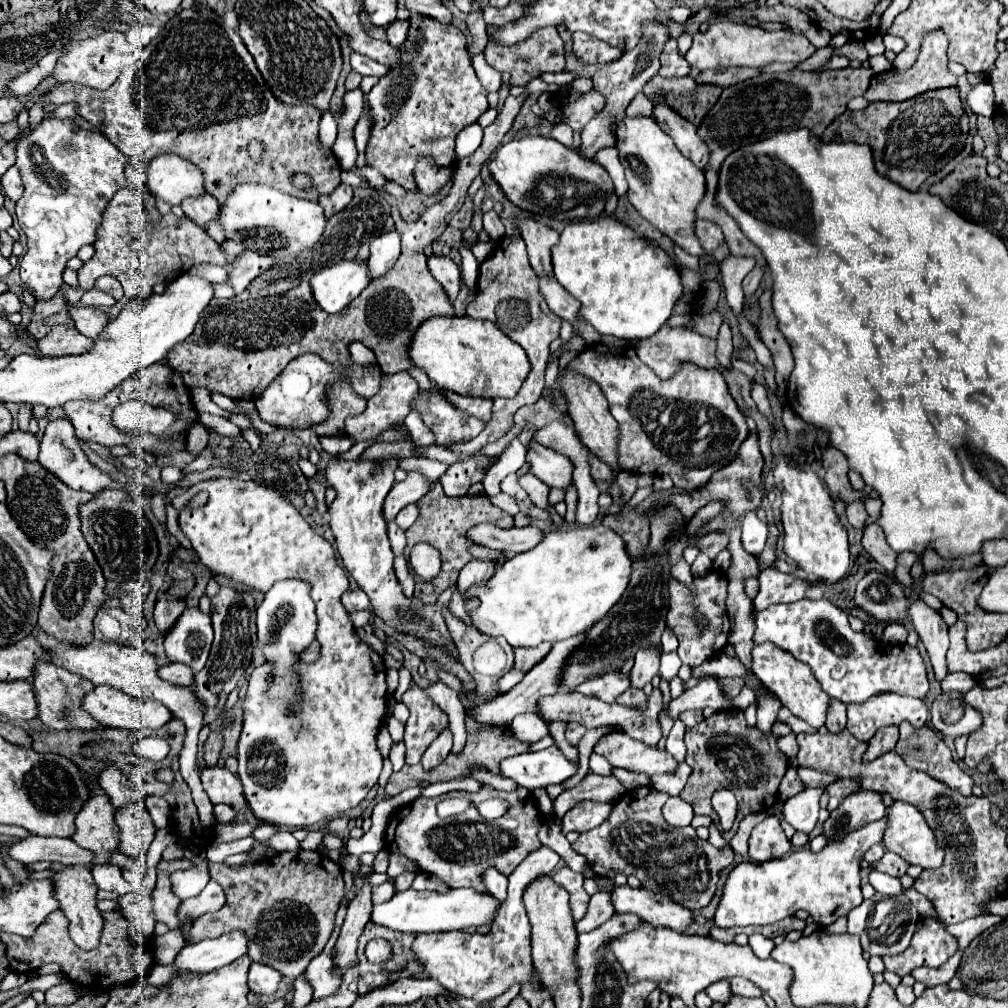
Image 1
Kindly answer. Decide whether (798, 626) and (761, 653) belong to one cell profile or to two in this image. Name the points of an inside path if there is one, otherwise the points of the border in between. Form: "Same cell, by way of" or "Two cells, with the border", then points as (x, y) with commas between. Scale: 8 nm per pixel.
Two cells, with the border (755, 645), (763, 644), (767, 641), (776, 644), (777, 647), (792, 654), (796, 660), (807, 664), (812, 669), (817, 681)

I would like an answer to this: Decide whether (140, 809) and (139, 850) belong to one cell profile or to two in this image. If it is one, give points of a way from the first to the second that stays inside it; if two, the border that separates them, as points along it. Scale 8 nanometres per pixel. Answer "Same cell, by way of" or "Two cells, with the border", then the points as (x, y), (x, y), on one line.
Same cell, by way of (126, 813), (136, 843)

